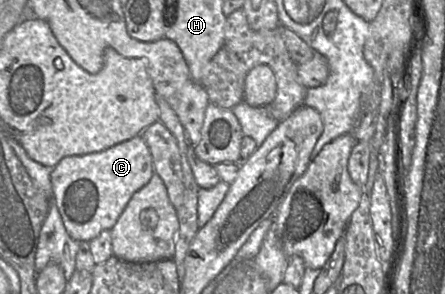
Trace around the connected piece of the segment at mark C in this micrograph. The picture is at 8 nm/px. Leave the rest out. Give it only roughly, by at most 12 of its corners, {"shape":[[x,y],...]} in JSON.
{"shape":[[141,134],[52,168],[68,234],[110,230],[150,181]]}

